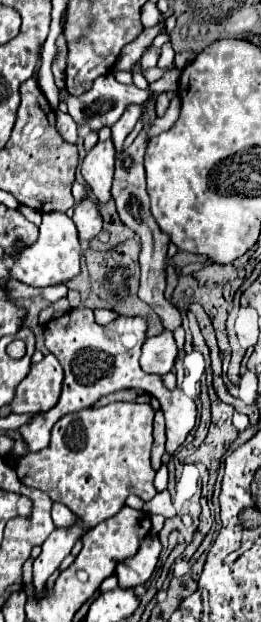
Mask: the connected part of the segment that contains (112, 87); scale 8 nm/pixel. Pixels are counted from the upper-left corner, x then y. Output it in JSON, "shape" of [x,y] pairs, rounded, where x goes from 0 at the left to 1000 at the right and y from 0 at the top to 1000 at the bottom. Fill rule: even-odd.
{"shape":[[[429,119],[368,125],[360,138],[314,154],[268,154],[268,151],[238,154],[238,164],[261,167],[261,183],[291,193],[299,203],[330,203],[337,209],[383,209],[398,203],[444,199],[452,190],[467,186],[467,180],[483,177],[483,170],[498,170],[498,167],[552,167],[559,161],[567,161],[567,148],[559,145],[536,145],[513,135],[475,138]]]}

